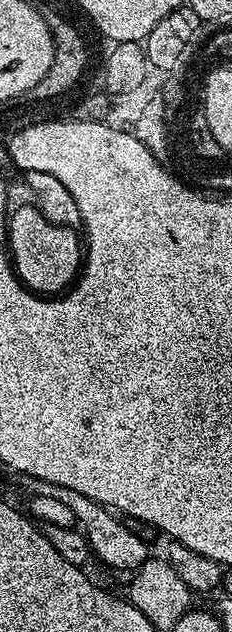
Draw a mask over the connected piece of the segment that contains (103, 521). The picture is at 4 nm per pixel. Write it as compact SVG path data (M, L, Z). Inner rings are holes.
M20 476L19 483L26 496L50 496L51 499L62 501L72 511L78 528L85 534L92 552L113 569L134 572L141 568L143 562L149 559L150 553L146 543L129 527L122 518L104 505L95 503L93 499L74 491L69 487L59 487L47 480L35 479L34 476ZM125 523L125 524L124 524Z

